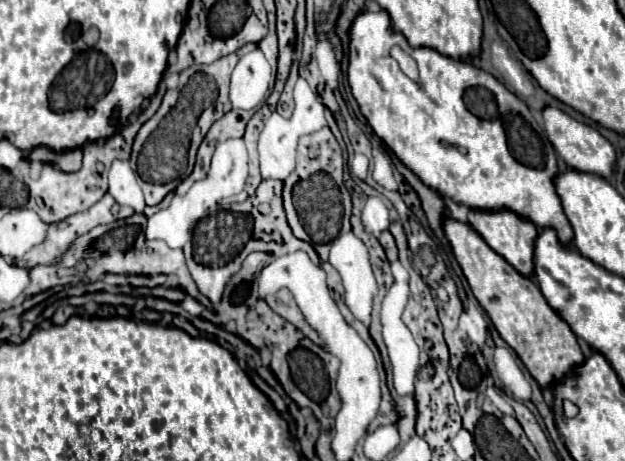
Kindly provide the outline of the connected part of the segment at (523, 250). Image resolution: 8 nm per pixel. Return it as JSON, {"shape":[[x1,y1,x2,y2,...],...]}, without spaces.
{"shape":[[469,211,469,225,481,235,481,239,499,253,509,265,513,265,521,275,533,277,533,237,537,237,537,227,531,221,517,217,511,211,485,213,485,211]]}

